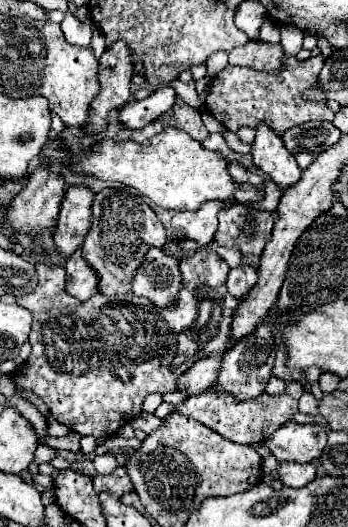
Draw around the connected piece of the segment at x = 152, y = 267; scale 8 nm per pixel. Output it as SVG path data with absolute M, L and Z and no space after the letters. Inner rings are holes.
M149 248L145 262L131 276L131 292L165 308L177 300L179 288L179 260L165 254L161 248Z

